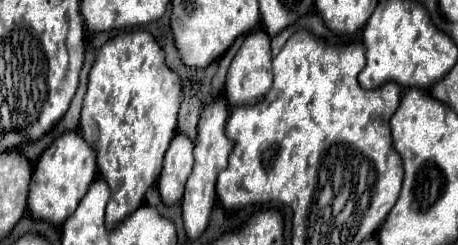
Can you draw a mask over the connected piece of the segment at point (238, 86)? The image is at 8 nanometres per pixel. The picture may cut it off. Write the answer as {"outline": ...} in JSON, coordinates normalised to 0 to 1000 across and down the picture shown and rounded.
{"outline":[[[566,122],[566,131],[552,131],[544,139],[522,212],[513,220],[509,253],[504,253],[504,278],[496,294],[496,335],[491,335],[491,400],[500,416],[504,441],[513,433],[526,433],[526,424],[557,424],[561,408],[570,408],[587,359],[596,343],[596,302],[592,302],[592,188],[587,188],[587,147],[583,131]]]}

